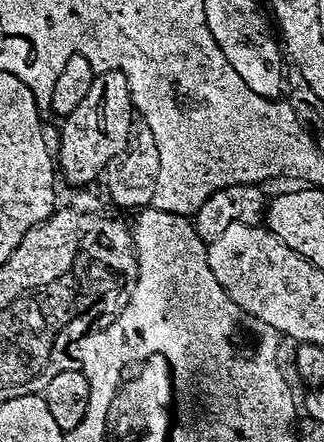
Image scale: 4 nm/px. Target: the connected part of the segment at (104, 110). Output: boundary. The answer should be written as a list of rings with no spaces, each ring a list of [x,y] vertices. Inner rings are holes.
[[[122,71],[103,72],[95,75],[84,99],[72,110],[72,114],[63,119],[60,132],[60,144],[56,146],[56,162],[59,173],[65,180],[82,186],[90,183],[103,173],[107,164],[115,161],[121,154],[130,138],[134,119],[133,104],[130,92],[125,89]]]

